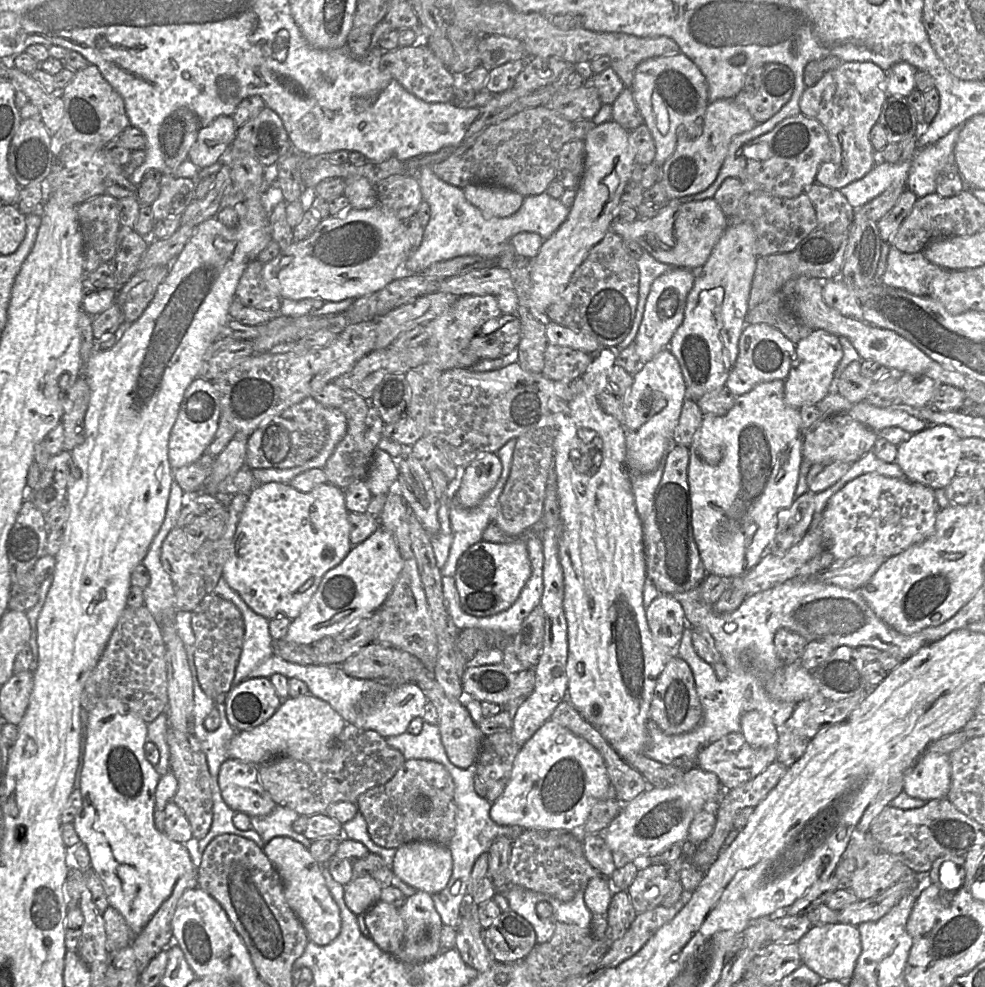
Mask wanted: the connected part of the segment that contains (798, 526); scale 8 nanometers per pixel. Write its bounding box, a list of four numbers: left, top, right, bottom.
[770,491,815,556]

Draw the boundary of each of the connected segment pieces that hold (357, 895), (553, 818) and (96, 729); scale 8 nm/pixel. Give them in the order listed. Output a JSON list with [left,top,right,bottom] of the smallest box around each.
[[344,876,382,915],[489,721,610,832],[73,698,196,935]]

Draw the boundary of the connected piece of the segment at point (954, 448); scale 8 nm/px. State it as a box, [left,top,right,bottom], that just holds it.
[896,425,962,490]

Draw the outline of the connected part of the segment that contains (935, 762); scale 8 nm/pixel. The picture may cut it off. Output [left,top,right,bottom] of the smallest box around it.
[903,750,951,802]

